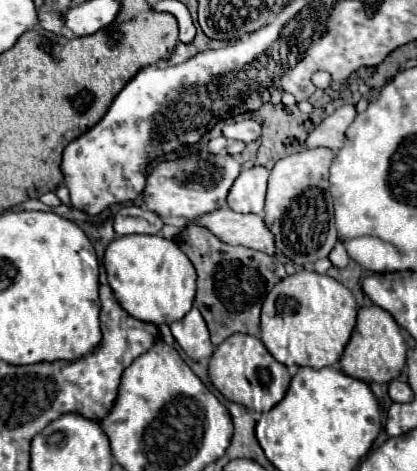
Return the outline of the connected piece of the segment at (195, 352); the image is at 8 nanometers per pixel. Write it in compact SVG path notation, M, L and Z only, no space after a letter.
M193 307L183 319L171 323L171 333L193 361L201 361L203 357L209 357L213 353L209 329L197 307Z

